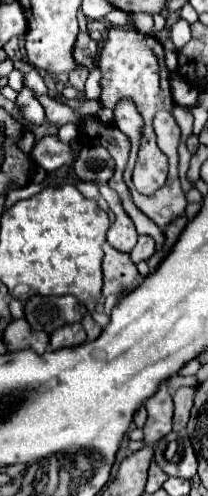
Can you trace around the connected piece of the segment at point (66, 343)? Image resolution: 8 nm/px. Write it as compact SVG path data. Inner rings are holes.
M70 323L66 327L60 327L50 335L50 349L62 349L62 347L76 347L86 341L86 331L80 323Z

